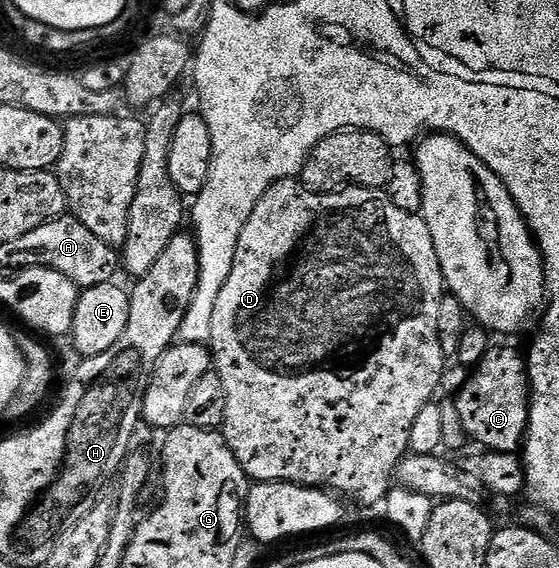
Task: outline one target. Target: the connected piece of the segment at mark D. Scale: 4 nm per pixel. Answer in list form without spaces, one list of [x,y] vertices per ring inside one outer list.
[[[294,177],[279,180],[261,196],[241,232],[233,270],[213,312],[209,344],[214,352],[214,371],[222,378],[227,394],[221,431],[229,450],[235,452],[237,462],[243,467],[243,473],[252,481],[322,488],[344,497],[356,496],[363,504],[386,501],[393,488],[391,479],[392,482],[396,479],[399,464],[408,455],[413,421],[417,414],[421,414],[421,406],[436,399],[435,391],[443,380],[443,340],[439,337],[439,319],[443,316],[445,285],[441,262],[422,215],[401,210],[389,197],[383,200],[386,194],[380,189],[354,186],[337,192],[313,192]]]

